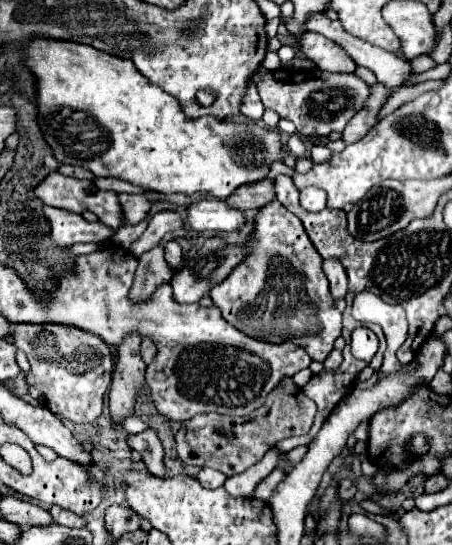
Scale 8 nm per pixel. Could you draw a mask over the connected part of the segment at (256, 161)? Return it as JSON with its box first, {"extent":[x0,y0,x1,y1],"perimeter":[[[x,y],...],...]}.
{"extent":[25,38,295,200],"perimeter":[[[33,38],[25,52],[27,66],[39,80],[39,126],[61,164],[81,166],[95,176],[113,176],[161,194],[181,192],[191,196],[195,192],[209,192],[217,200],[227,200],[243,184],[267,178],[273,162],[283,162],[289,168],[295,164],[295,156],[281,150],[277,130],[263,130],[255,122],[217,122],[211,116],[197,120],[185,118],[179,100],[147,82],[129,60],[115,58],[91,46],[47,38]]]}

